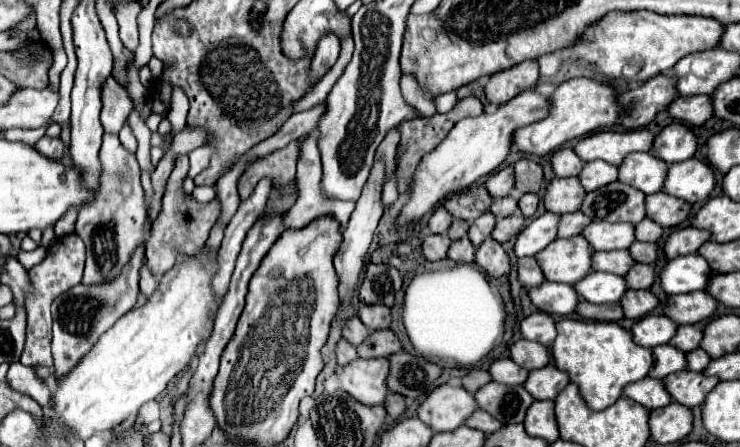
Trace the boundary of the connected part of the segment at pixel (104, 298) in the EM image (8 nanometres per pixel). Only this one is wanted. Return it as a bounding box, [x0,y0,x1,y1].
[51,244,145,376]

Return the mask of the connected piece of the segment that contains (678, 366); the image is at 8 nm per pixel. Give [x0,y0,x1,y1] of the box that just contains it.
[649,344,687,378]

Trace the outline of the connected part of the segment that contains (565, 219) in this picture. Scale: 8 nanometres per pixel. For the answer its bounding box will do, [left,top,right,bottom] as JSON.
[559,212,591,238]

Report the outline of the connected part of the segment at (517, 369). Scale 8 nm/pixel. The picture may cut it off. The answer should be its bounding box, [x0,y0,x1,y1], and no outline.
[489,358,529,384]

